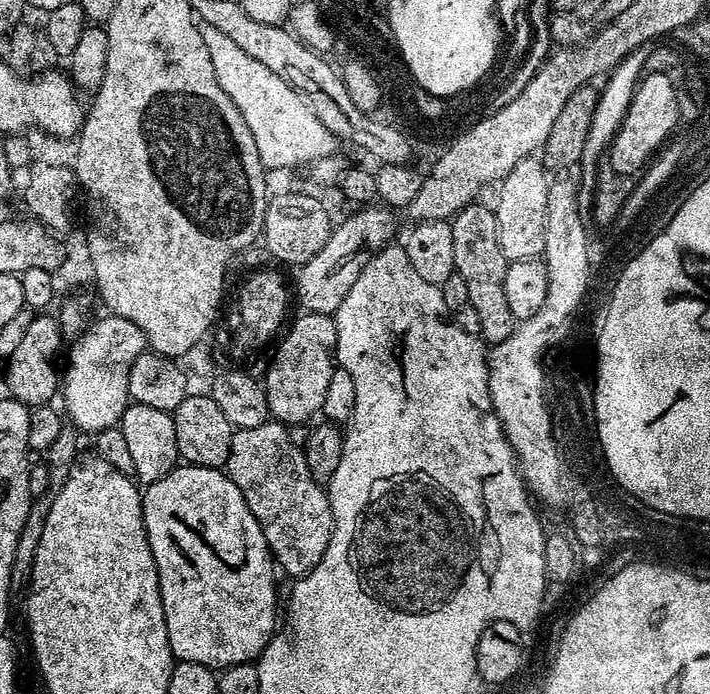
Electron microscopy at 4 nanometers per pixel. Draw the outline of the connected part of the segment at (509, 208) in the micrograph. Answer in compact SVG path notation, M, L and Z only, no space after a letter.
M535 155L519 160L507 176L509 188L494 204L498 222L498 242L504 251L504 257L513 260L535 260L543 257L547 230L547 192L550 176L544 173L545 165L536 161Z

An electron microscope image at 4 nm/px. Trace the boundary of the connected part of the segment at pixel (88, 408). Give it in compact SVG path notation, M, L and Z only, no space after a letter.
M104 314L104 317L101 318L97 324L89 323L87 327L83 329L75 337L76 345L73 346L72 349L68 352L68 369L63 369L62 372L62 396L64 392L64 408L63 411L66 413L68 411L68 416L72 419L72 424L76 428L81 428L84 432L89 432L89 434L95 434L97 432L101 432L102 430L106 430L107 428L115 428L120 423L120 419L124 417L124 411L128 409L130 403L130 397L128 395L128 379L130 378L130 366L133 364L135 360L140 356L140 353L145 351L146 345L144 342L144 335L142 334L142 330L138 330L138 326L134 326L132 322L126 322L124 318L121 316L113 316L111 314Z

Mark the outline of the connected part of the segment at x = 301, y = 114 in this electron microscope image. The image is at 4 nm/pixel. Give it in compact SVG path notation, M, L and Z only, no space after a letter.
M207 26L200 33L210 50L210 62L214 62L214 74L218 74L218 86L238 106L254 142L262 154L273 152L276 156L330 156L337 151L338 140L322 124L311 105L292 85L278 73L271 73L260 61L246 54L241 47L222 31Z

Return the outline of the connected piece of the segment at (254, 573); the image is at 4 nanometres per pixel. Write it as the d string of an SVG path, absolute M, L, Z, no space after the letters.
M177 466L158 482L147 485L143 489L142 499L144 502L144 525L150 542L150 550L154 554L154 566L158 570L162 610L166 618L166 634L173 657L177 661L198 662L213 670L223 670L237 662L255 661L260 653L269 647L268 639L272 636L272 626L276 622L276 586L272 582L274 558L264 537L264 531L260 529L260 523L254 518L254 514L250 514L250 510L242 498L242 490L238 490L238 486L234 486L227 471L219 468Z

